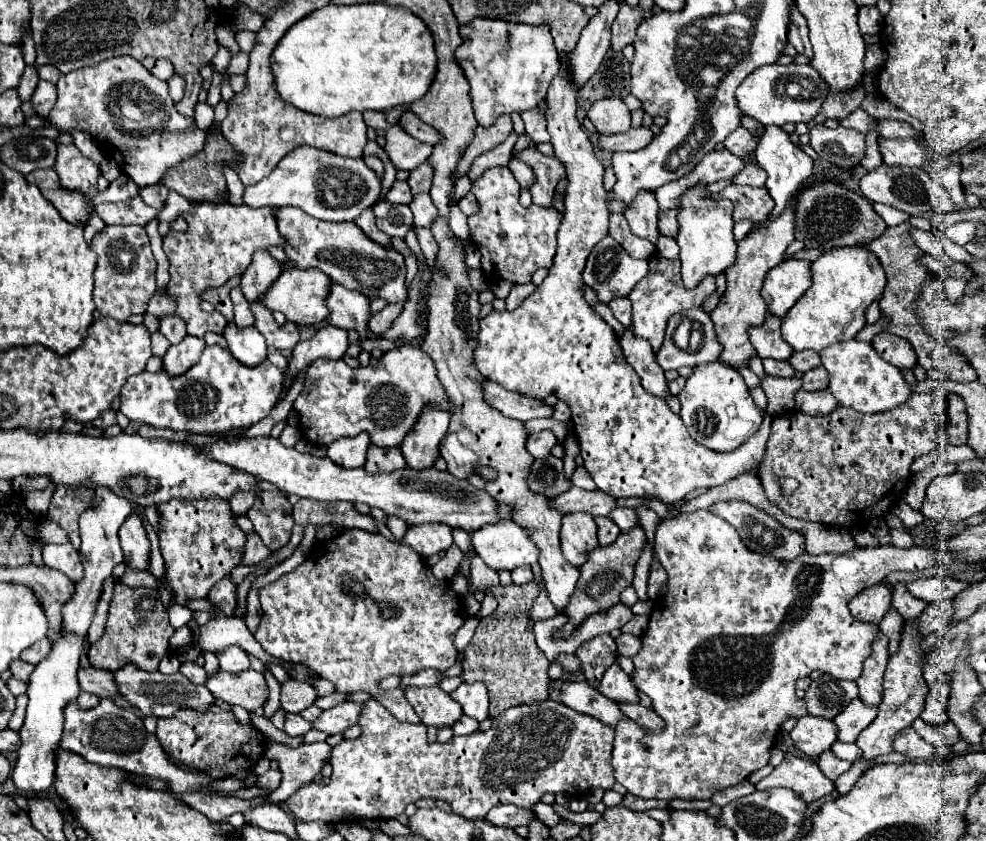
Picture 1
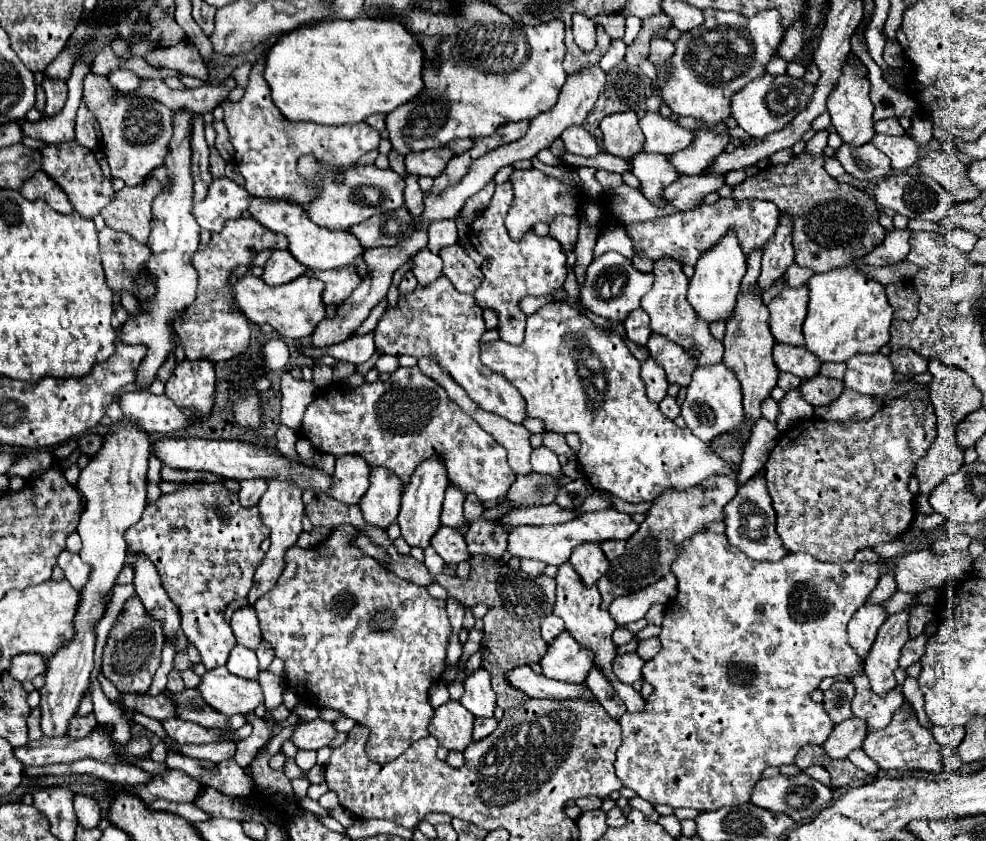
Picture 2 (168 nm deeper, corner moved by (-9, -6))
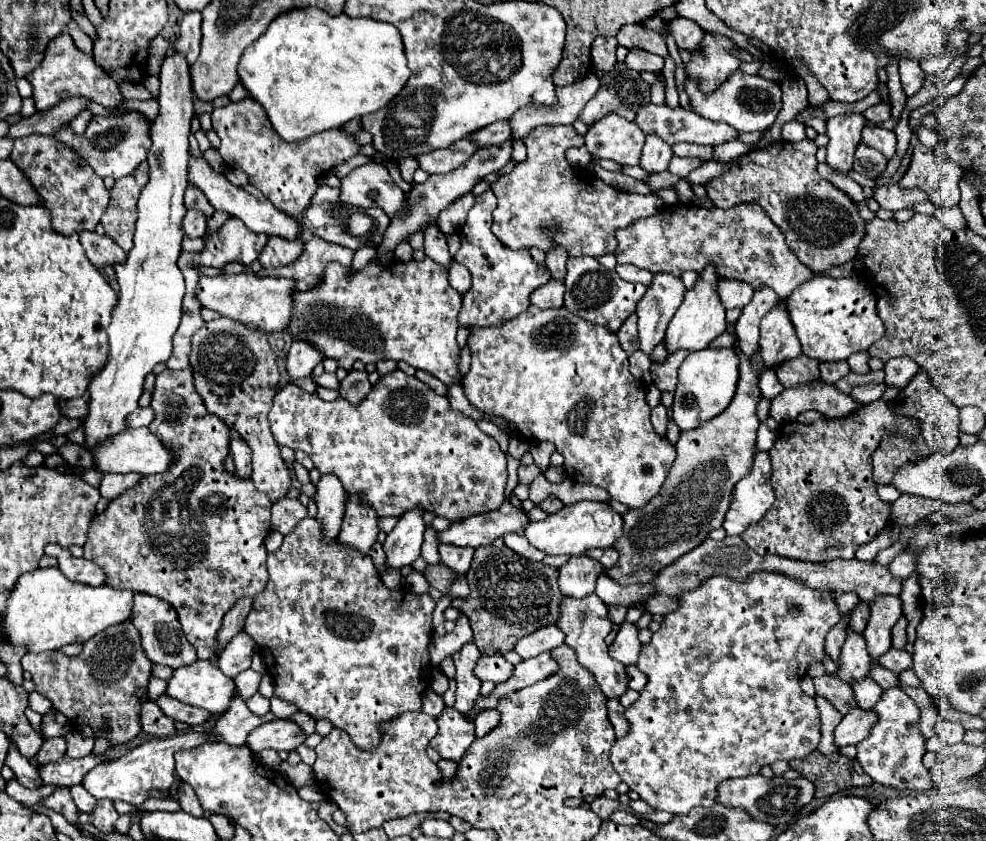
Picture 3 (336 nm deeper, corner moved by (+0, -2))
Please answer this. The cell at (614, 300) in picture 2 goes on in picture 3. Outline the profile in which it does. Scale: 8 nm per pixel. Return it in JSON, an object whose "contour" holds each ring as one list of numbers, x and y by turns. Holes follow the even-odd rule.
{"contour":[[578,258,568,260,568,274,564,280,566,294,564,294,564,306,574,312,576,316,592,322,602,324,612,332,618,332,618,328,624,324,624,320,636,312,636,304,642,300,646,286,632,284,622,280,616,270,608,270,602,264,598,264,596,258]]}

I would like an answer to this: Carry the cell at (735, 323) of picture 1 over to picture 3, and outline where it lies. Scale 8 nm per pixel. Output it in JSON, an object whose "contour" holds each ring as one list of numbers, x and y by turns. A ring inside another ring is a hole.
{"contour":[[740,358,740,382,730,406,714,420,680,434,676,460,658,496,654,496,646,506,632,508,622,516,622,536,612,544,620,554,618,564,608,570,612,580,622,586,650,582,658,570,694,550,712,530,722,526,724,514,732,502,732,490,736,482,750,472,750,460,756,450,754,442,760,426,756,406,762,398,758,392,760,372,762,360,758,360,758,372,754,372,754,368]]}

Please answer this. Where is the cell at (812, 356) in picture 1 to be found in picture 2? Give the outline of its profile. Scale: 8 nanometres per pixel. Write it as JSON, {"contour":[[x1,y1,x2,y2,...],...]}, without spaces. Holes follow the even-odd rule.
{"contour":[[835,362,823,364,821,370,819,370,819,374,829,376,829,378,843,378,843,374,845,374,845,364,843,364,843,362,841,362,841,364,835,364]]}

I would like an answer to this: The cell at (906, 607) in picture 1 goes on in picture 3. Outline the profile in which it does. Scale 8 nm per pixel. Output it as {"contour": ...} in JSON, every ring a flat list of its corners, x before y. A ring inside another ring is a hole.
{"contour":[[902,616,896,622,894,632,892,632,892,648,904,648,906,646,906,626,908,626,908,620]]}

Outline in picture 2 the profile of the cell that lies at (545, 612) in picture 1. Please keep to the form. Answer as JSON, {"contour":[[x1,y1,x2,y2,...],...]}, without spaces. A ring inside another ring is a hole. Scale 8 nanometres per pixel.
{"contour":[[547,614,541,618,541,636,547,642,551,642,559,632,563,632,563,628,563,620,557,614]]}

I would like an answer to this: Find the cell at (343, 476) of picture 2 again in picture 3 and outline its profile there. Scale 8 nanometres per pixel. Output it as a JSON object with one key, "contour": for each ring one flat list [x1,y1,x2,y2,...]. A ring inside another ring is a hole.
{"contour":[[322,476,316,488,316,518,322,524,322,542,330,542,338,536,338,528,342,524,346,492,342,492,342,484,338,484,336,476]]}

